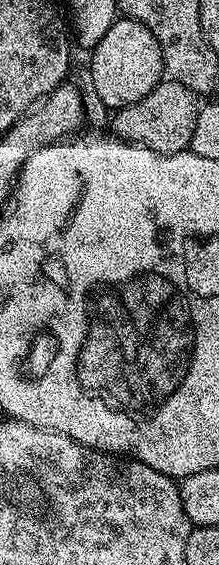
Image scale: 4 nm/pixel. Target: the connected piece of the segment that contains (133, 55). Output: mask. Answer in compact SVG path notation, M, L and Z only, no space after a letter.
M127 16L117 17L110 32L106 32L106 36L102 36L95 50L91 51L90 58L90 85L101 97L102 103L112 112L142 100L165 77L162 48L158 40L154 40L154 32L150 32L146 24Z

